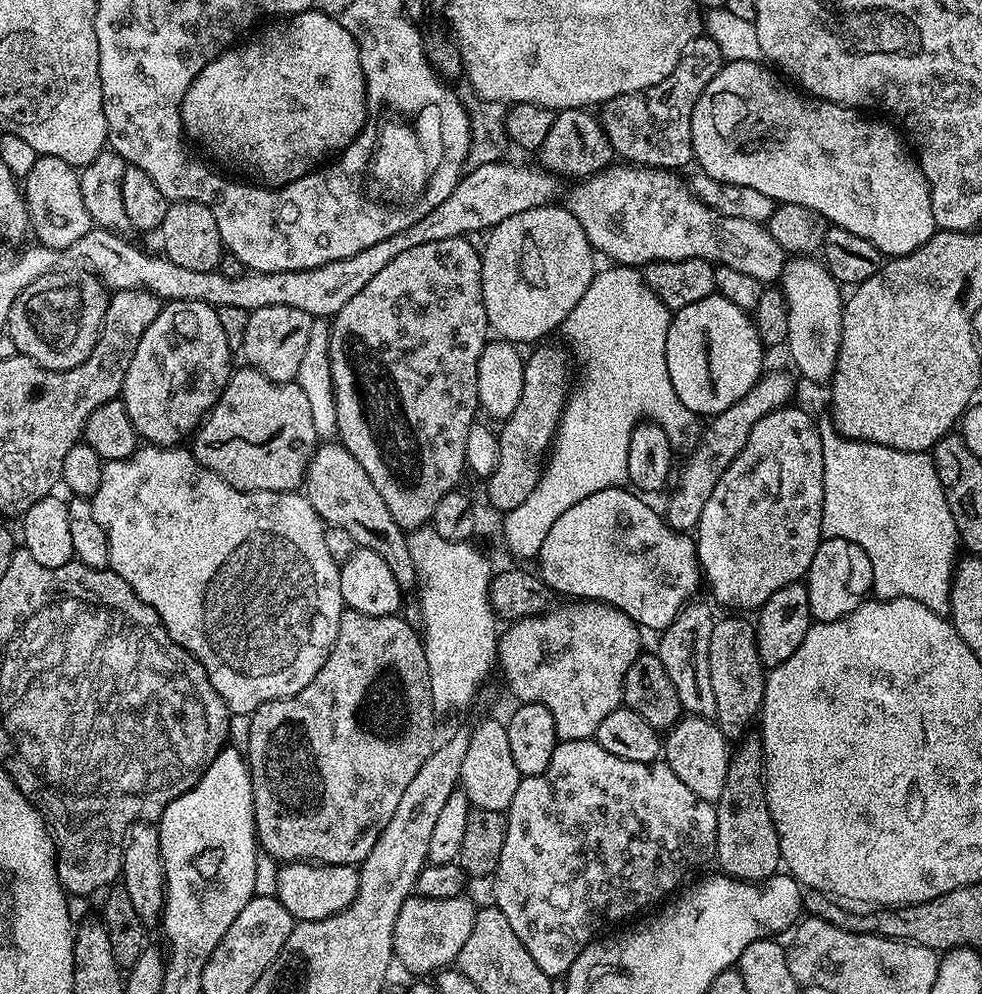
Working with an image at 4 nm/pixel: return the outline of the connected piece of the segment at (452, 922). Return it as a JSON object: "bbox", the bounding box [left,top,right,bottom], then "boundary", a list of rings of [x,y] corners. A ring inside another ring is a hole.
{"bbox":[392,894,477,974],"boundary":[[[415,894],[409,896],[394,922],[392,951],[395,959],[399,963],[401,960],[410,971],[420,972],[416,974],[436,974],[455,965],[462,945],[470,938],[470,930],[474,930],[477,907],[477,901],[472,901],[468,894],[441,900]]]}

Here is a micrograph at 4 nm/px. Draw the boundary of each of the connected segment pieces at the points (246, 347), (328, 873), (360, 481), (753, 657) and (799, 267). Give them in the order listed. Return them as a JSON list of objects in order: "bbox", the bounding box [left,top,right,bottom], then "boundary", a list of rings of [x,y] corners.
[{"bbox":[239,306,313,383],"boundary":[[[262,306],[249,312],[246,338],[242,338],[239,349],[248,359],[245,360],[247,367],[257,368],[274,382],[293,383],[298,374],[298,366],[302,366],[302,353],[306,350],[306,342],[310,342],[313,319],[313,316],[306,314],[306,310],[298,310],[294,306]]]},{"bbox":[276,860,360,921],"boundary":[[[293,860],[279,865],[276,872],[277,900],[290,910],[293,921],[321,920],[346,910],[354,902],[360,889],[360,874],[350,864],[313,864],[307,860]]]},{"bbox":[302,442,417,594],"boundary":[[[324,442],[317,447],[308,463],[302,492],[327,527],[350,530],[350,538],[354,538],[356,545],[374,550],[374,554],[378,554],[378,558],[390,566],[394,582],[398,582],[401,593],[408,594],[411,588],[413,591],[417,587],[416,567],[405,529],[394,522],[394,514],[386,510],[382,494],[374,490],[374,482],[370,482],[366,470],[358,466],[358,458],[354,458],[354,454],[350,454],[343,444]]]},{"bbox":[710,614,766,742],"boundary":[[[724,614],[717,619],[710,630],[710,683],[714,689],[714,706],[716,707],[716,725],[729,741],[736,742],[749,735],[751,724],[757,723],[760,708],[764,705],[764,678],[766,669],[758,658],[756,645],[756,626],[751,619],[740,614]]]},{"bbox":[778,256,845,385],"boundary":[[[792,256],[784,263],[779,279],[778,287],[784,294],[784,305],[788,308],[788,338],[786,349],[792,355],[791,367],[797,373],[801,372],[812,384],[827,385],[832,375],[836,373],[838,362],[838,350],[842,342],[842,314],[844,313],[845,297],[840,296],[841,285],[836,283],[833,276],[819,259],[812,256]]]}]

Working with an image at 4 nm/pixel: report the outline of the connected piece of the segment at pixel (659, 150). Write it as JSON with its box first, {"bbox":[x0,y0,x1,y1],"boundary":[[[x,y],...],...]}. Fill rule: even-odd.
{"bbox":[598,34,725,170],"boundary":[[[701,34],[694,38],[694,42],[690,42],[690,46],[686,46],[686,50],[682,50],[682,58],[678,58],[678,66],[674,66],[674,70],[670,70],[670,74],[666,78],[662,78],[662,82],[658,82],[646,90],[618,94],[605,102],[599,109],[598,119],[604,128],[606,138],[610,138],[613,153],[621,161],[642,168],[681,170],[680,168],[686,167],[688,163],[691,165],[694,157],[692,155],[690,122],[694,114],[694,106],[698,102],[702,90],[706,90],[706,86],[710,86],[714,74],[718,74],[718,70],[723,68],[725,63],[722,50],[718,50],[717,44],[708,35]]]}

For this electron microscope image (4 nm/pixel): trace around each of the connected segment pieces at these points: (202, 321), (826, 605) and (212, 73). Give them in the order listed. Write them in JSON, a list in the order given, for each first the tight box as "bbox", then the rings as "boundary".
[{"bbox":[120,301,234,448],"boundary":[[[167,301],[161,307],[158,318],[150,322],[146,334],[142,334],[138,350],[134,350],[134,358],[130,358],[130,366],[120,391],[126,414],[130,414],[130,422],[137,437],[158,448],[171,448],[187,441],[227,386],[228,377],[234,371],[232,356],[233,349],[228,347],[226,334],[222,334],[222,322],[218,322],[216,309],[202,302]]]},{"bbox":[806,538,872,622],"boundary":[[[846,538],[821,539],[806,577],[813,621],[834,622],[853,612],[872,592],[872,567],[866,550]]]},{"bbox":[180,12,370,188],"boundary":[[[296,12],[269,24],[261,36],[220,53],[197,74],[182,98],[180,117],[189,141],[197,140],[210,155],[229,160],[261,185],[283,188],[313,171],[323,156],[350,147],[368,120],[370,101],[358,46],[334,18],[321,12]]]}]

